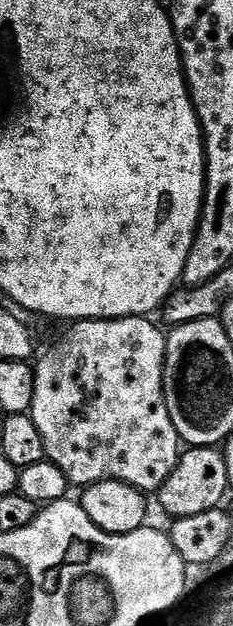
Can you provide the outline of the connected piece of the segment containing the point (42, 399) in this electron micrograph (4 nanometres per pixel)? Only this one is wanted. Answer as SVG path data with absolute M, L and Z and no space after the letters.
M131 317L128 319L83 319L75 322L74 327L42 360L37 360L34 367L36 377L36 394L32 397L29 414L32 421L36 421L36 429L40 429L40 437L44 437L46 459L55 463L64 473L64 477L71 485L78 489L91 487L105 479L118 479L121 483L132 485L137 491L143 493L157 492L163 481L168 477L174 466L178 464L180 454L180 440L176 433L176 425L168 417L168 405L164 401L162 392L162 366L166 356L167 332L161 331L150 317Z

